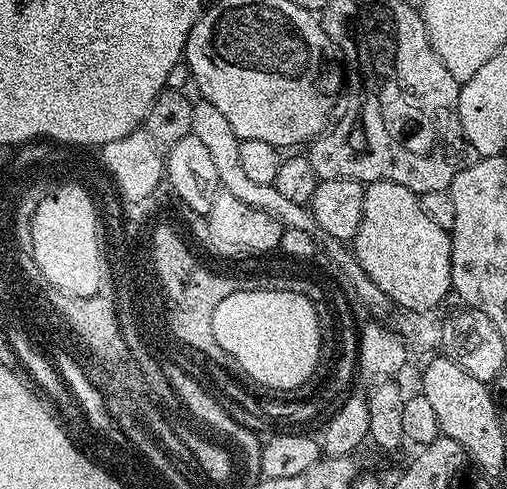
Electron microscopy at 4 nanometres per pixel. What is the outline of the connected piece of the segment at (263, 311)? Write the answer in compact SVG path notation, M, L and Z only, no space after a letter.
M233 293L217 305L215 332L219 351L228 351L253 382L276 393L295 387L315 363L315 315L295 295Z

